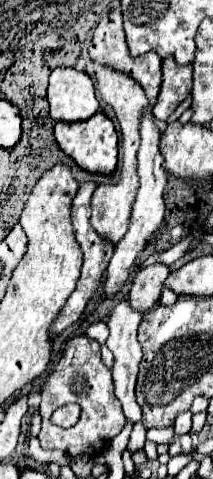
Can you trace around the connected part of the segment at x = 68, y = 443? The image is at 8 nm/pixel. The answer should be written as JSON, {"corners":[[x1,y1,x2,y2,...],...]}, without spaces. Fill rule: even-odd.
{"corners":[[77,335,67,341,63,355,59,363,55,365,55,371,49,375,41,389,41,405,39,411,43,415,43,427,39,433,39,441,43,449,57,449,71,457,85,455,85,457,97,457,105,449,105,445,123,429,125,417,121,411,121,403,117,401,113,393,113,381,111,371,101,361,101,345,87,337],[67,403,79,403,81,405,81,419,77,425,69,429,61,429,49,421,51,413]]}

